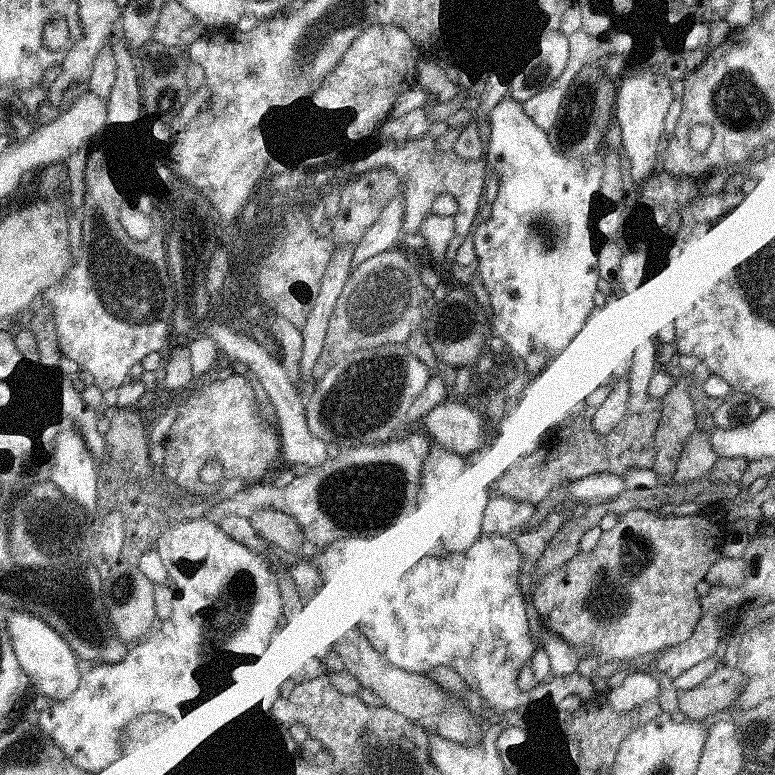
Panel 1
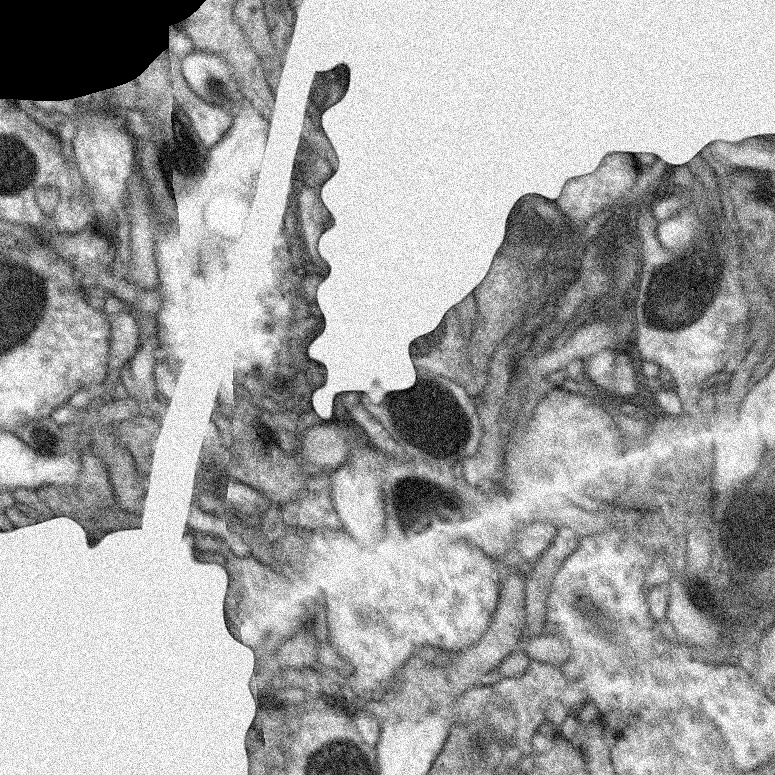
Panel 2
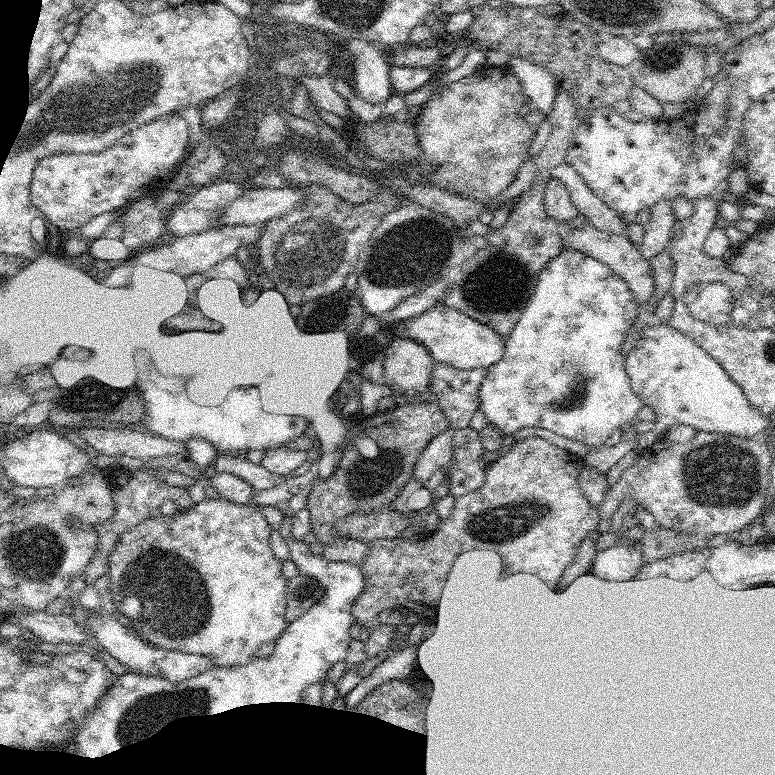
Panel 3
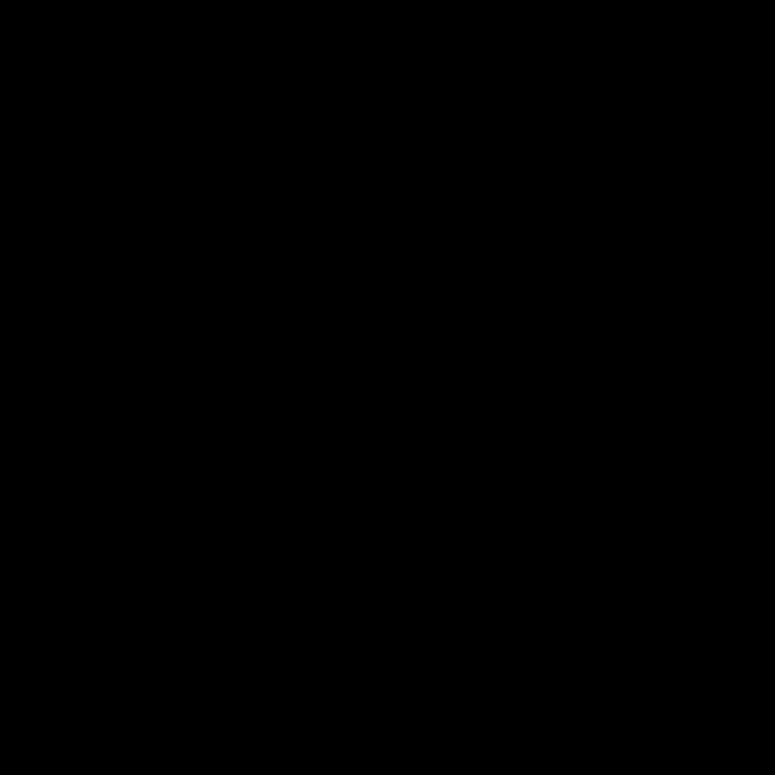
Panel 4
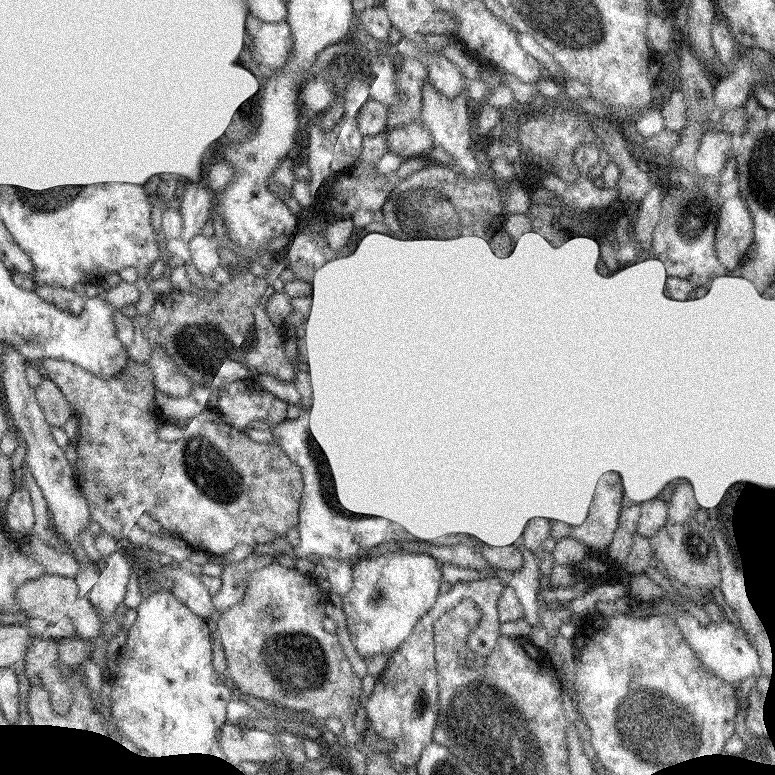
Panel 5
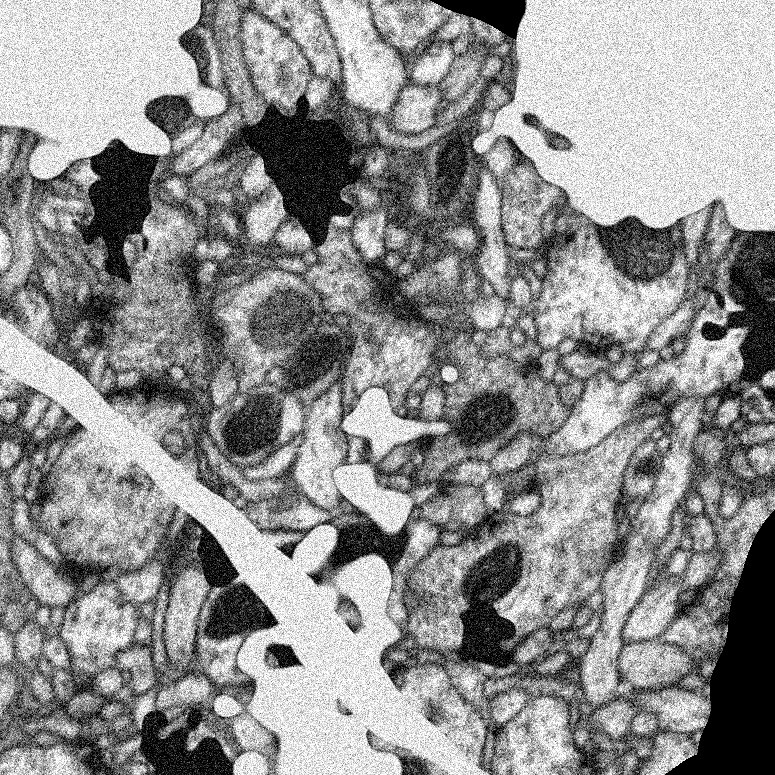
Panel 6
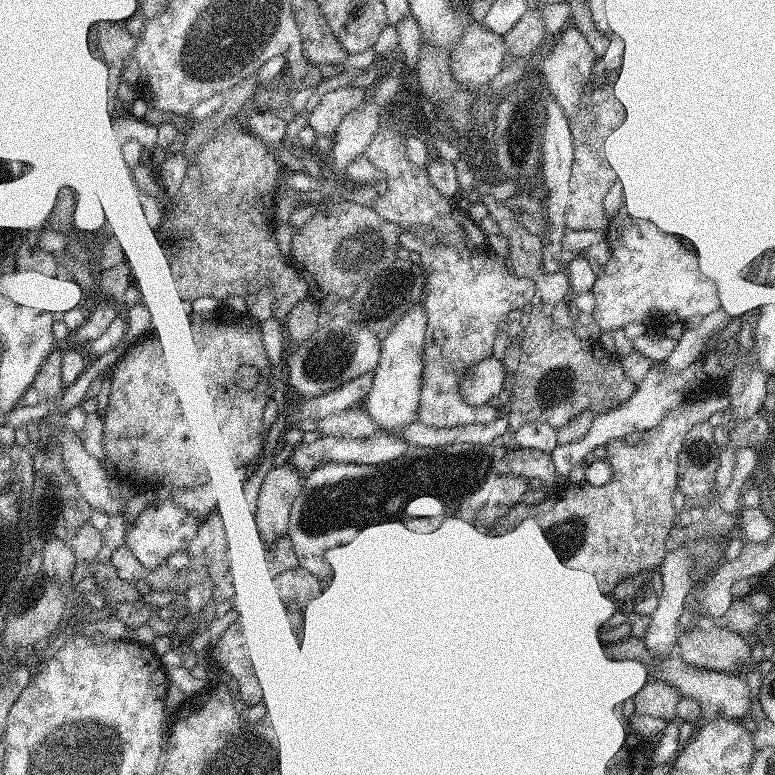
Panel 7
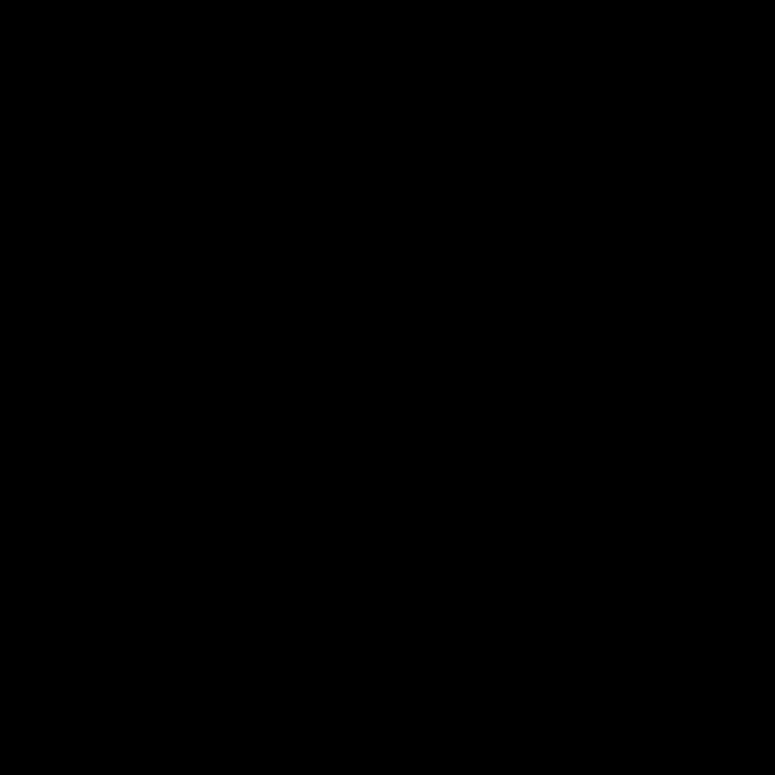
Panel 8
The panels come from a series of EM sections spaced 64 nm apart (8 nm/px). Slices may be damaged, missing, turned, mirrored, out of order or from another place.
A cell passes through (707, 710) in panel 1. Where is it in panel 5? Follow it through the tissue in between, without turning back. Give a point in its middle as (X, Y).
(53, 598)

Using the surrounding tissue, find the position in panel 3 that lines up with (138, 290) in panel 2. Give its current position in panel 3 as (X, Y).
(188, 464)

